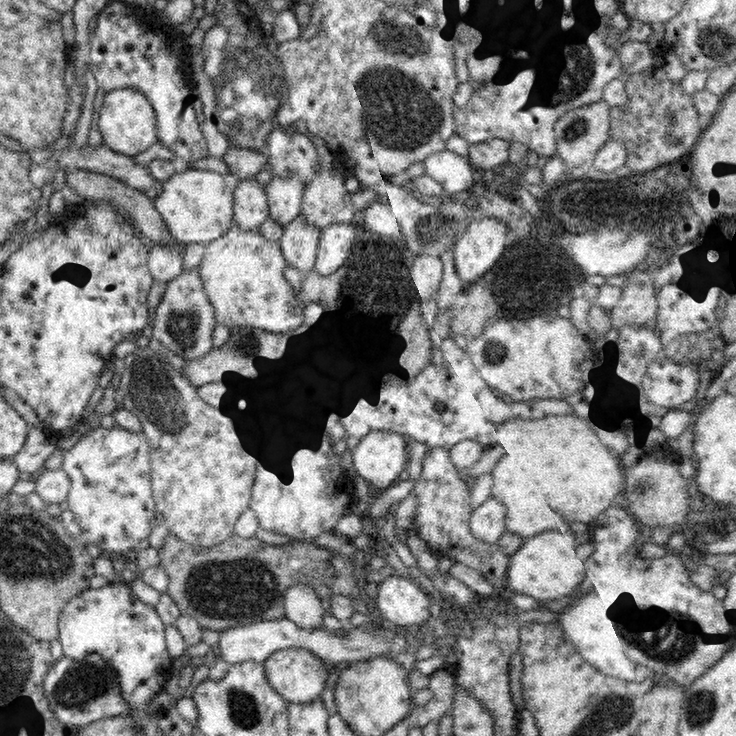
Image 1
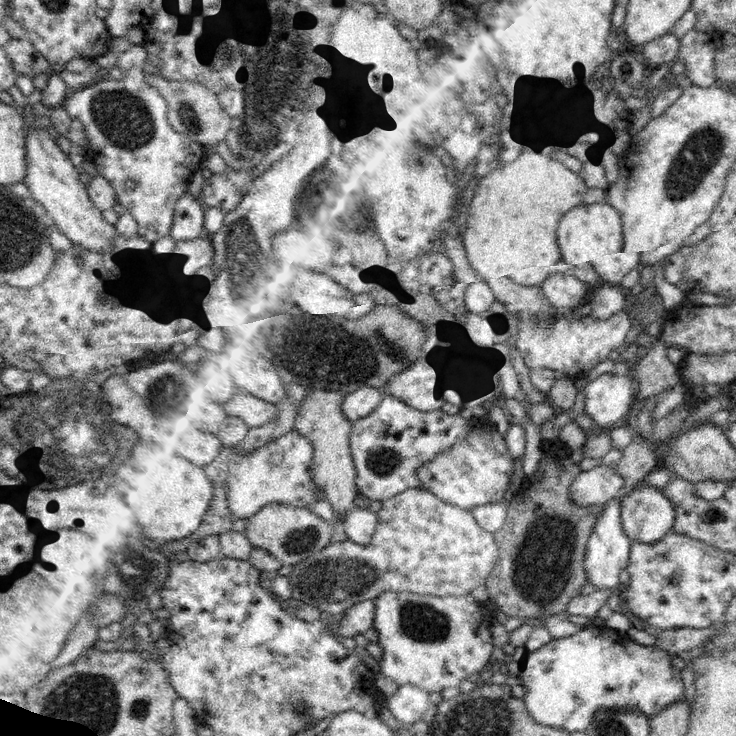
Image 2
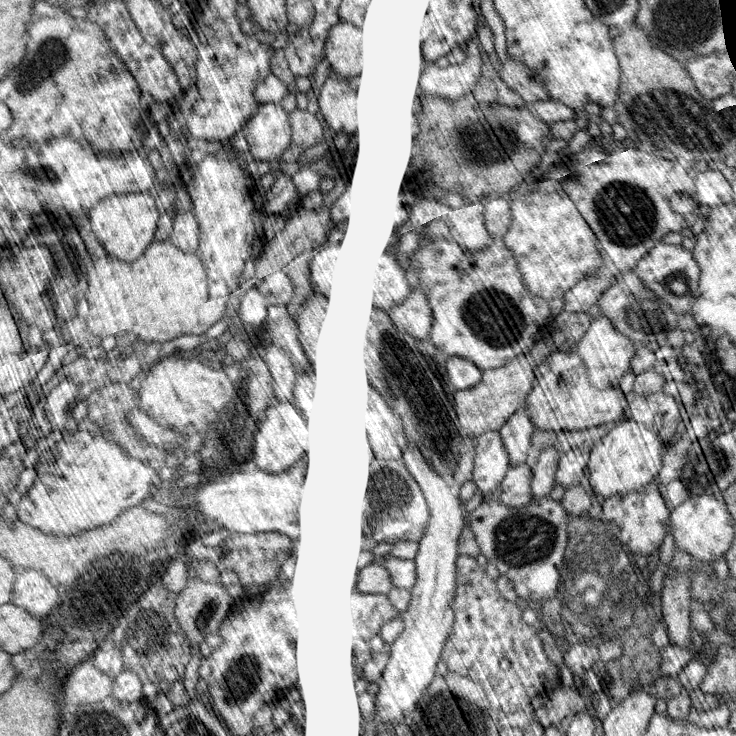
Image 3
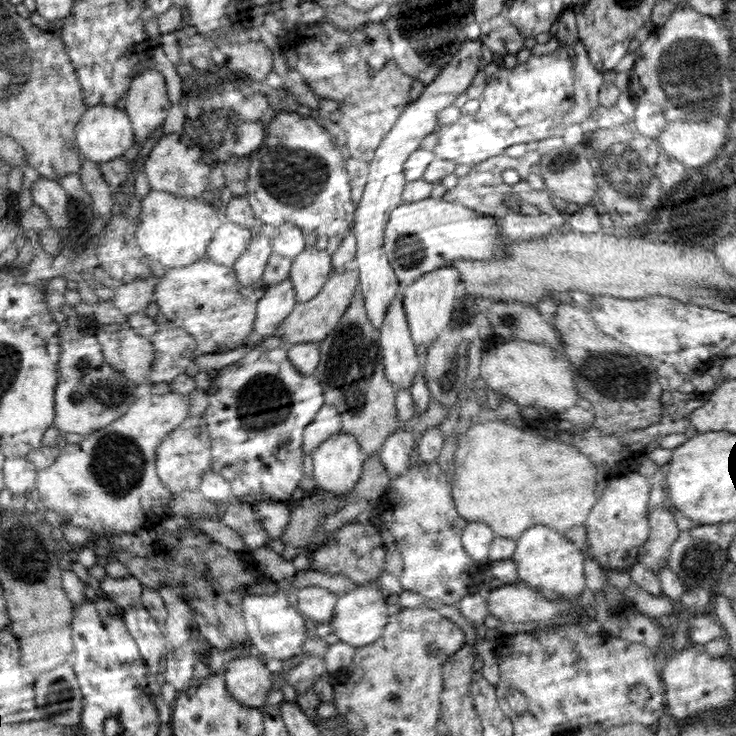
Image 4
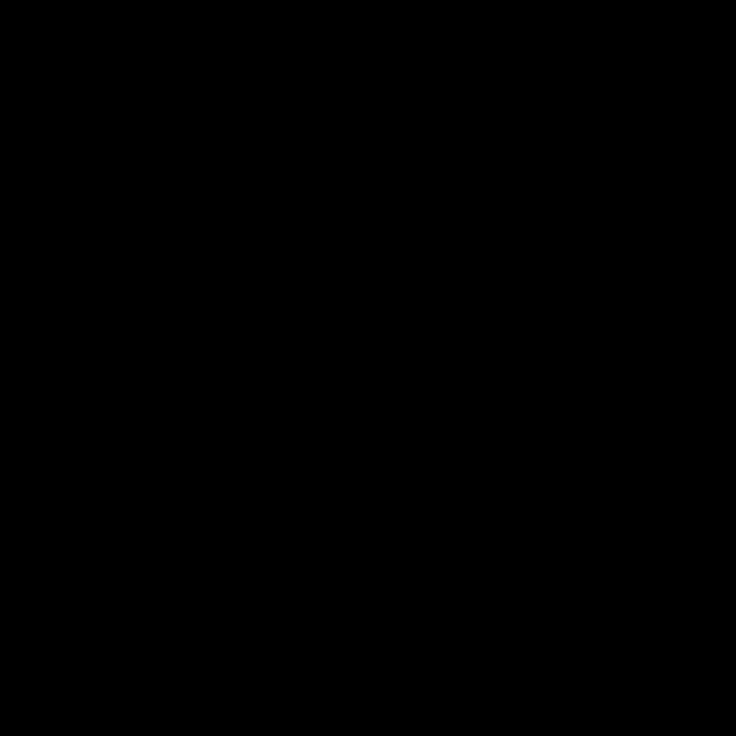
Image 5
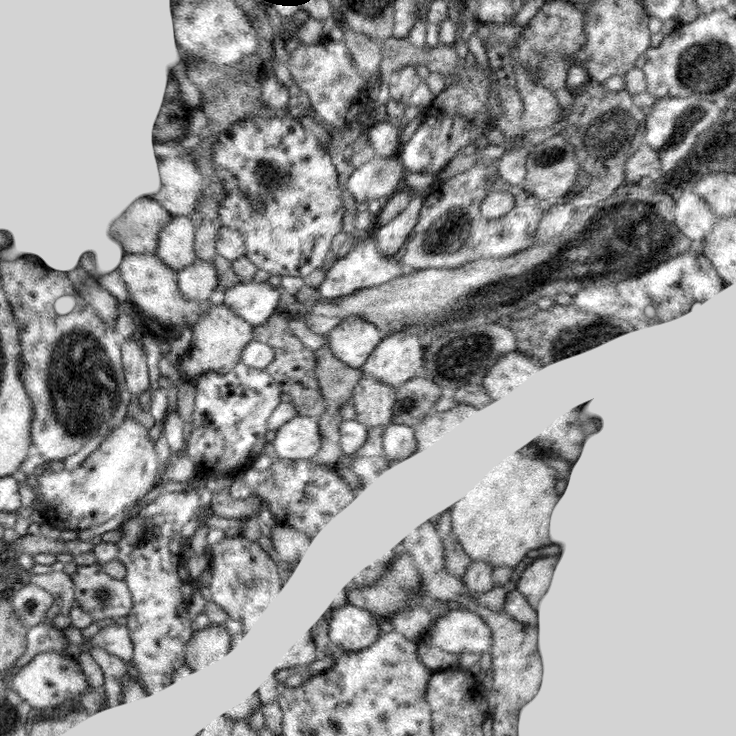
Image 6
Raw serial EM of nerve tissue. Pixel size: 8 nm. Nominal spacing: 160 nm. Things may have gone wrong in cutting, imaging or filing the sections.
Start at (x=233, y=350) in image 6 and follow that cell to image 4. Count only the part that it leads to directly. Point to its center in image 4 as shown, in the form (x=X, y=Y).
(x=277, y=304)

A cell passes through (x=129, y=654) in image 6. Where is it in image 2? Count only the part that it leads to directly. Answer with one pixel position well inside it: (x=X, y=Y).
(x=608, y=552)

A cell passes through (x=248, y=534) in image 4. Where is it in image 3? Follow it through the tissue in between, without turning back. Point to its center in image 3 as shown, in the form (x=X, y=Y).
(x=459, y=218)

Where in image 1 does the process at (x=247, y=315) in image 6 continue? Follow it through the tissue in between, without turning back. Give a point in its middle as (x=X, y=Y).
(x=335, y=245)

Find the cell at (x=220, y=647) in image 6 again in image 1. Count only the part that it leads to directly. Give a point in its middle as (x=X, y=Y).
(x=299, y=676)

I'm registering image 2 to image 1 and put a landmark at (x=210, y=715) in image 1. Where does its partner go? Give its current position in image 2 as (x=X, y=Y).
(x=669, y=600)

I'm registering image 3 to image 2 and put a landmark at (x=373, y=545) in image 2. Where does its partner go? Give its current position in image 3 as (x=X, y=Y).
(x=582, y=293)

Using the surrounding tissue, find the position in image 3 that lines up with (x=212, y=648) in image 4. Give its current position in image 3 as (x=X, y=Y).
(x=452, y=77)

